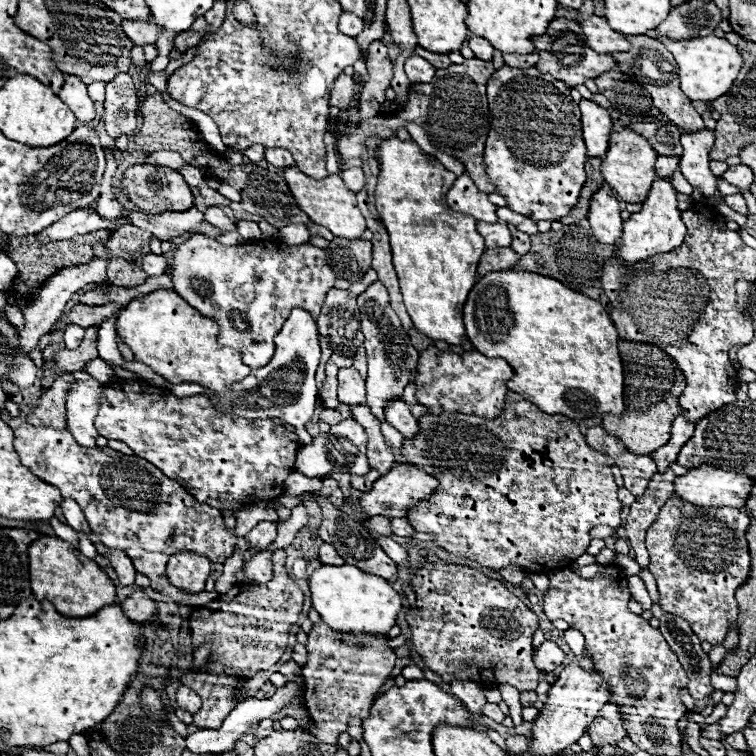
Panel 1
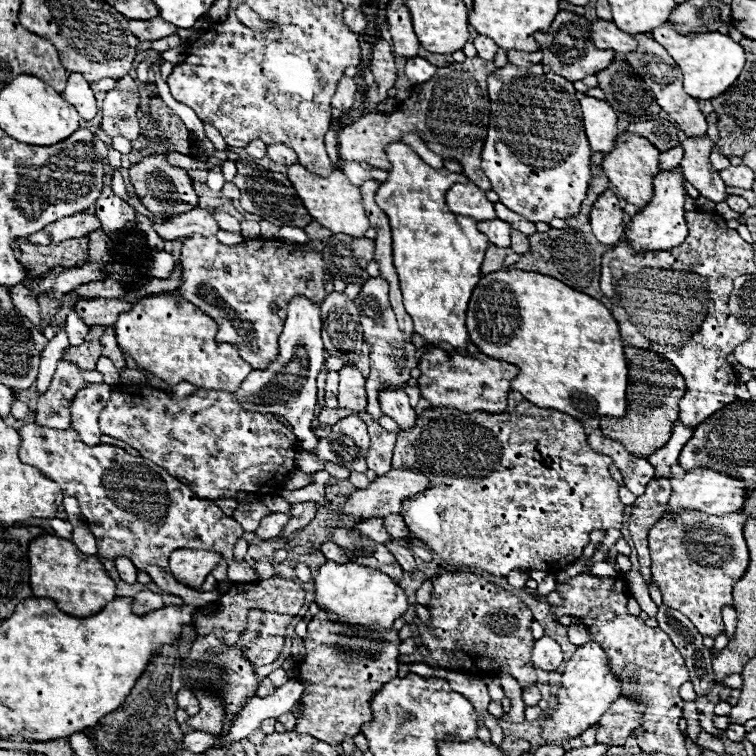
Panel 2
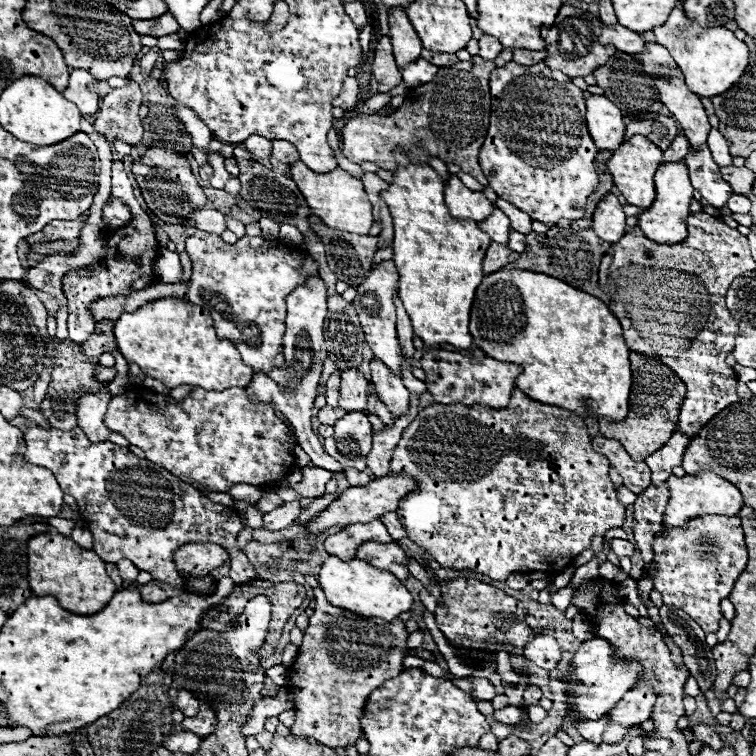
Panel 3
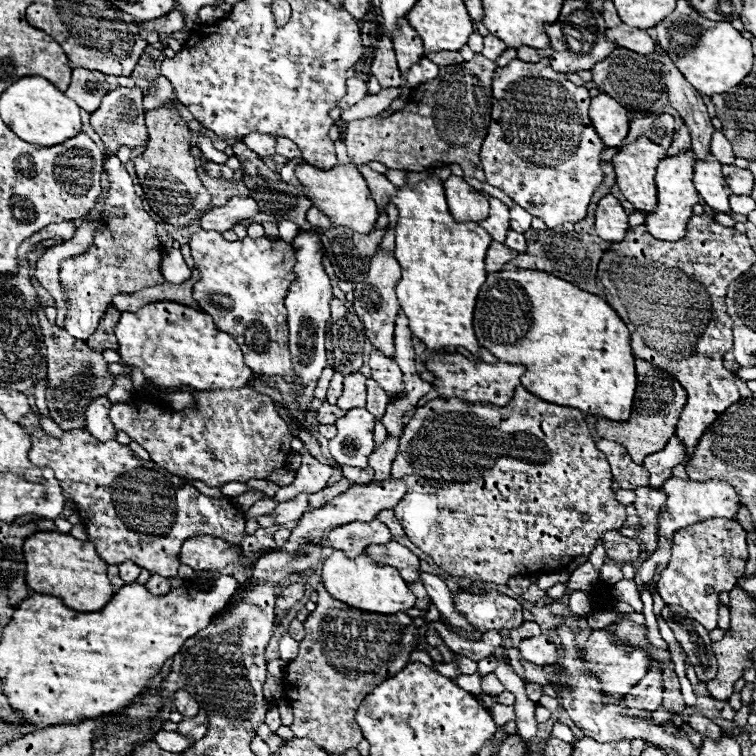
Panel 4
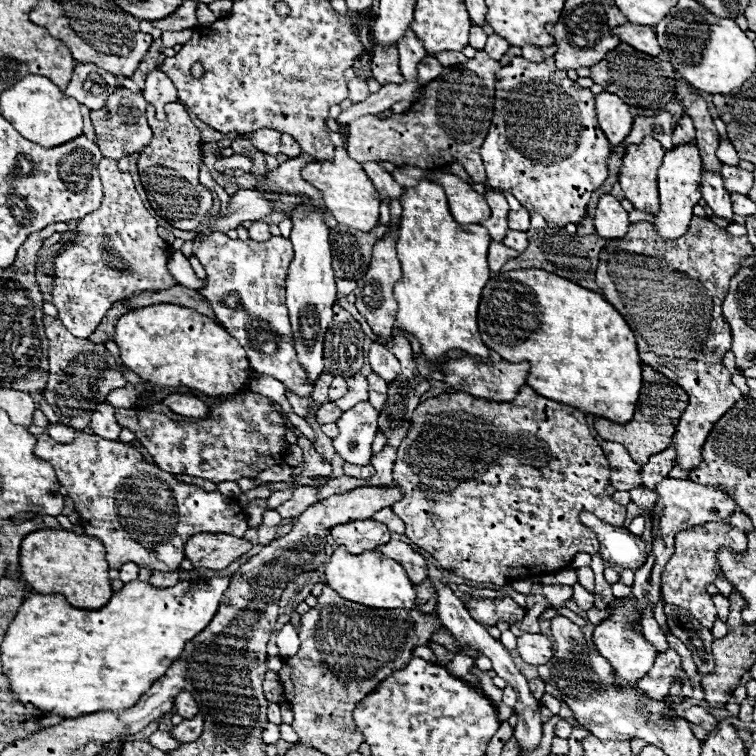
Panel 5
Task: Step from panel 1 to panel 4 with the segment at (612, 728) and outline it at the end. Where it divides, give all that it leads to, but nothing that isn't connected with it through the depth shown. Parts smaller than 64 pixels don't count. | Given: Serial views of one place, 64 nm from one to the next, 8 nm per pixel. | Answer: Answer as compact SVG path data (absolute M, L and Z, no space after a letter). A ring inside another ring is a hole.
M654 664L648 674L636 684L632 686L632 690L628 692L626 696L626 702L628 702L628 712L630 716L638 716L640 712L644 710L656 710L662 702L662 694L664 694L664 682L662 682L662 670L660 670L662 664Z

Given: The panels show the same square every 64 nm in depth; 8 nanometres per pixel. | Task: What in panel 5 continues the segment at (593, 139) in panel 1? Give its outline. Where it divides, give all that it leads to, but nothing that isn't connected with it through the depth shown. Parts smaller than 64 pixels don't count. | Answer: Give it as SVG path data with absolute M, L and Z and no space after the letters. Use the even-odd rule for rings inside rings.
M602 92L596 96L596 114L598 114L598 122L600 128L604 130L604 134L608 136L610 144L618 146L632 128L634 116L632 116L632 106L624 104L616 94L610 92Z

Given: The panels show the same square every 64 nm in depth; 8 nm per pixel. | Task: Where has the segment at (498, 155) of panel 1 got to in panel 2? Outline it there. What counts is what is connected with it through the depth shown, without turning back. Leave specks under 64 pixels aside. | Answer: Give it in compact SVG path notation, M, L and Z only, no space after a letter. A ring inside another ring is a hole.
M506 64L504 68L496 68L490 76L488 76L488 94L490 94L490 126L488 126L488 136L486 136L486 142L484 142L484 148L482 148L482 170L484 174L490 178L492 182L492 190L500 196L500 202L506 204L510 210L526 216L528 220L532 222L552 222L554 218L572 218L580 212L580 204L582 200L586 198L586 190L588 190L588 184L592 180L592 172L590 172L590 156L594 154L590 144L588 144L588 138L586 138L586 132L584 132L584 124L582 124L582 108L580 108L580 100L576 98L576 90L574 90L574 84L554 72L544 72L542 70L542 64L536 64L536 66L530 66L530 68L522 68L522 66L512 66L512 64Z

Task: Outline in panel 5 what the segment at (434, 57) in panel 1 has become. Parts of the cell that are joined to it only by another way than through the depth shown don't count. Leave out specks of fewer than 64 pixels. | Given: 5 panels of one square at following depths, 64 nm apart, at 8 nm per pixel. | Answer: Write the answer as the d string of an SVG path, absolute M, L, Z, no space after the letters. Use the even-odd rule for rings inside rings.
M440 52L440 54L434 54L436 58L440 58L440 64L442 66L450 66L450 64L456 64L456 62L466 62L468 58L462 54L462 52Z

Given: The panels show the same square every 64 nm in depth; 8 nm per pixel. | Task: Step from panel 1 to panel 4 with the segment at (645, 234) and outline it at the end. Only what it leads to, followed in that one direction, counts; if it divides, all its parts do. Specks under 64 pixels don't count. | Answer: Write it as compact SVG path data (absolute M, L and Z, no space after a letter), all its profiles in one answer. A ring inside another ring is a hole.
M688 150L678 156L668 156L658 164L658 174L656 174L658 206L654 212L646 216L646 222L644 222L648 232L658 240L676 242L686 234L688 218L692 216L692 208L698 204L698 192L694 188L694 162L696 162L696 156L692 154L692 150Z

